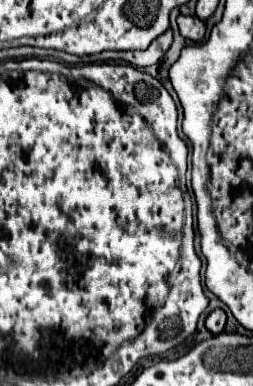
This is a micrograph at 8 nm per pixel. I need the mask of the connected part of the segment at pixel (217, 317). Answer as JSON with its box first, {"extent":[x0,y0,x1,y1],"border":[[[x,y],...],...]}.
{"extent":[205,309,225,335],"border":[[[215,309],[213,313],[209,313],[205,325],[207,325],[207,329],[209,329],[213,335],[219,335],[219,333],[223,331],[223,327],[225,327],[225,311]]]}

